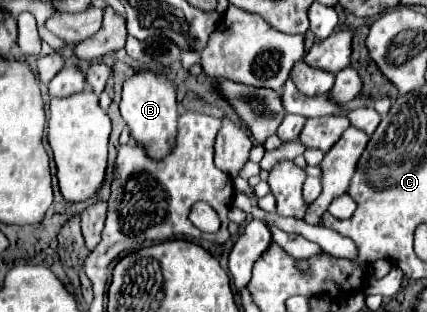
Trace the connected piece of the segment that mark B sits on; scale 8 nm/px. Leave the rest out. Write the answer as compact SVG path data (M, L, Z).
M141 70L135 72L123 84L123 98L121 98L121 116L127 122L131 136L145 146L151 158L163 158L165 152L175 144L175 130L177 130L177 102L175 102L175 88L163 72Z

